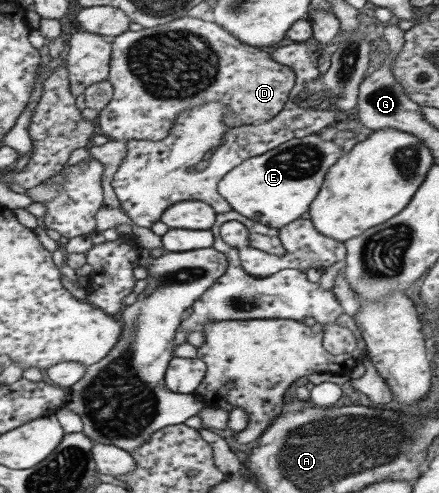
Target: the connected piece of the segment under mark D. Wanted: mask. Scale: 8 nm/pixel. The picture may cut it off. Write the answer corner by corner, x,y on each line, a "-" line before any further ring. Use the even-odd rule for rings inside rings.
181,17
175,19
174,22
165,23
160,27
145,28
141,31
126,31
122,35
112,39
113,43
113,58
110,63
110,75
109,80
114,86
114,98
113,101
100,112
98,116
98,123
105,136
109,136
114,140
162,140
166,139
170,135
170,131
176,125
177,119
182,114
192,110
196,107
207,105
208,103
221,102
225,104
225,107
229,109
229,113
234,115
228,116
227,123
230,127
234,127
235,122
246,123
246,125
260,123
264,121
270,121
274,119
286,105
292,89
297,85
297,72
295,72
290,66
286,66
278,60
273,58
273,55
266,53
266,51
260,51
256,47
241,43
240,40
233,37
225,28
217,25
216,22
203,21
196,17

